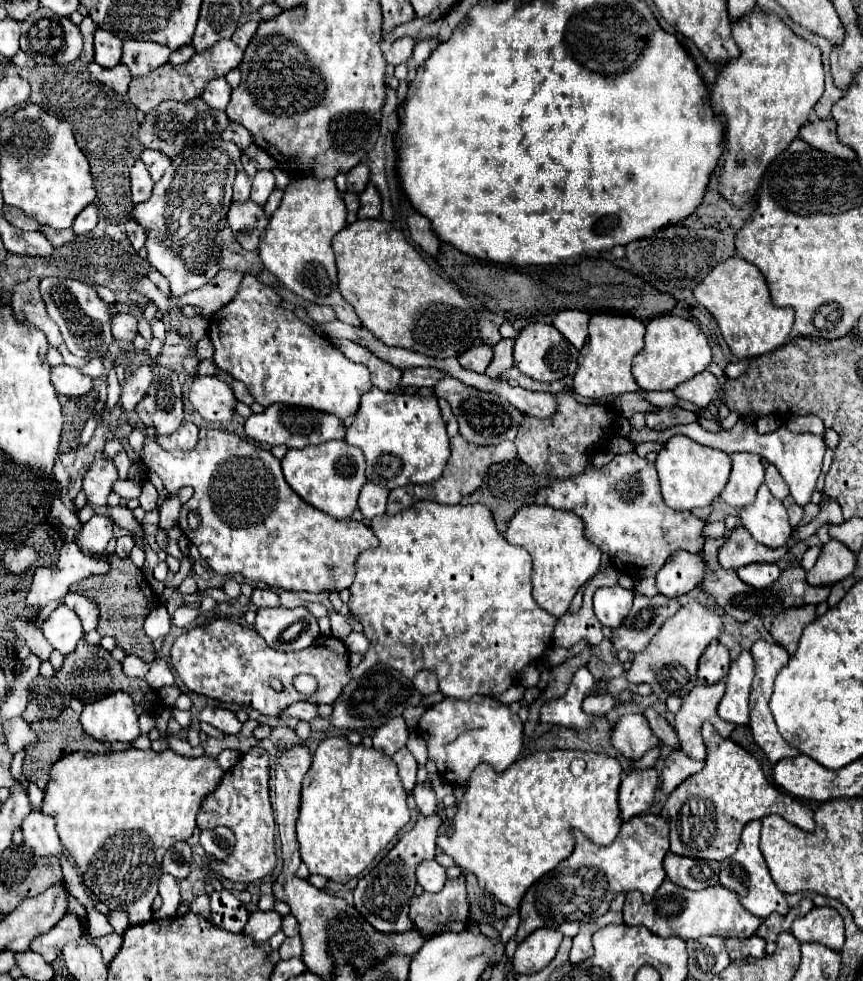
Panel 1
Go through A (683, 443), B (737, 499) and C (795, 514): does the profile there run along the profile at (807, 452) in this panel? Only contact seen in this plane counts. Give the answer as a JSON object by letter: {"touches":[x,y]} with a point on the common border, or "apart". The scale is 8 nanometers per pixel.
{"A":{"touches":[699,442]},"B":{"touches":[747,452]},"C":{"touches":[795,501]}}

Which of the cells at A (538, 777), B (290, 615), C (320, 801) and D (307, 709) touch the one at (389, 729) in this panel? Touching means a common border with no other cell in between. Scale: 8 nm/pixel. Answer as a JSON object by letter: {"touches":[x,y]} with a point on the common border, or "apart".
{"A":"apart","B":"apart","C":{"touches":[381,752]},"D":"apart"}

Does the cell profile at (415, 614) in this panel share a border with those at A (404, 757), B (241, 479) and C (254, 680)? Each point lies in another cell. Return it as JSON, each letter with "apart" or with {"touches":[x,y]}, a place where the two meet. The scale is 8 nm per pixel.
{"A":"apart","B":{"touches":[363,552]},"C":{"touches":[349,673]}}

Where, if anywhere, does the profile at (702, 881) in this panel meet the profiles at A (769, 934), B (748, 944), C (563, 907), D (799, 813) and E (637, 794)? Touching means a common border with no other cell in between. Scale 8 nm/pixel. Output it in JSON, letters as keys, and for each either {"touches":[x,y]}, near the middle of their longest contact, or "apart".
{"A":"apart","B":"apart","C":{"touches":[663,867]},"D":{"touches":[693,857]},"E":"apart"}

